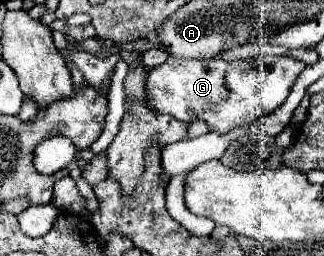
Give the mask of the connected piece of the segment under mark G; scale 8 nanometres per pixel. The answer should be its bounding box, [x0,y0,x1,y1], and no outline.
[145,55,303,135]

